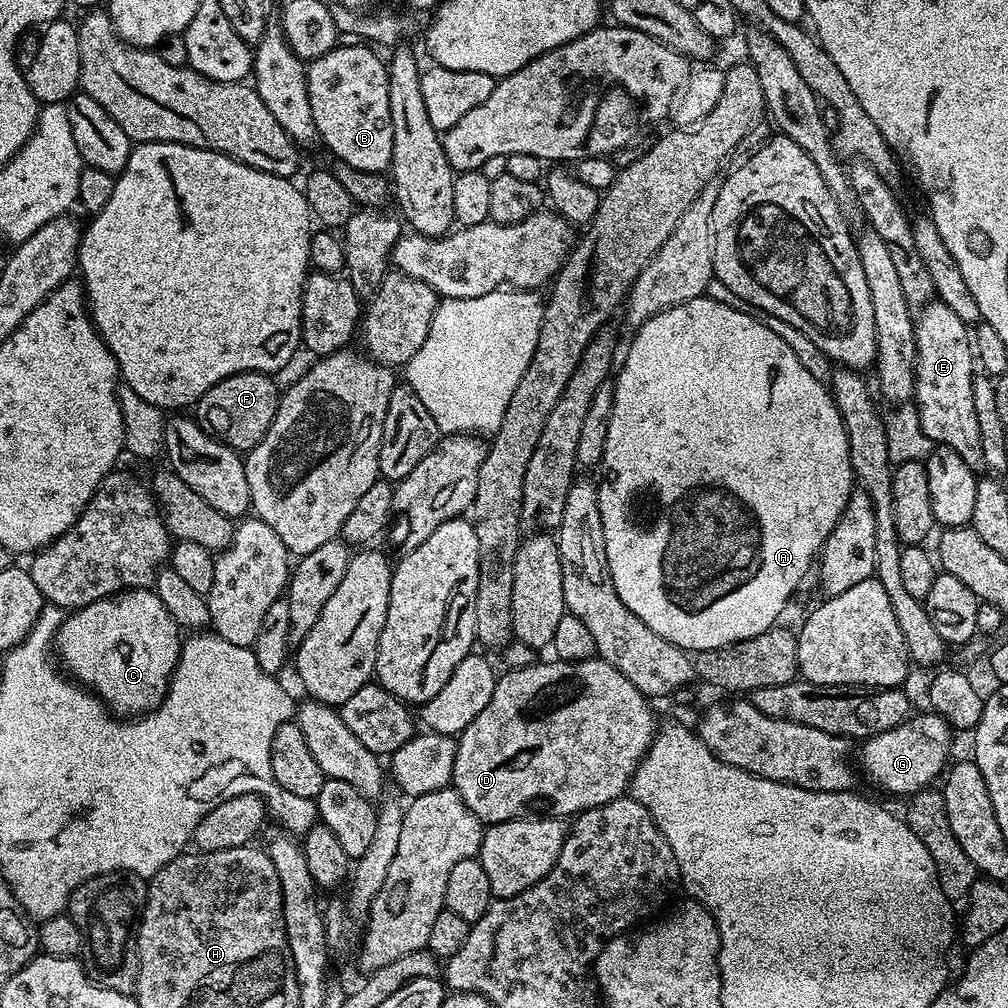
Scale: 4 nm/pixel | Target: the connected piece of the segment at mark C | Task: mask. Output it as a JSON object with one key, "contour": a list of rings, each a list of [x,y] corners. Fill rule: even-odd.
{"contour":[[[129,588],[127,592],[116,592],[98,602],[90,602],[84,608],[69,611],[56,632],[54,652],[63,671],[95,692],[117,717],[135,718],[153,712],[164,701],[168,684],[176,672],[181,643],[182,629],[174,622],[170,610],[162,606],[162,598],[158,598],[154,590]]]}

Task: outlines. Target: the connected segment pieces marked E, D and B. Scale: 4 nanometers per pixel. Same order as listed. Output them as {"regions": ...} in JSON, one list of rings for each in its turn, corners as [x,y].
{"regions":[[[[939,302],[927,304],[926,307],[919,313],[916,325],[916,390],[914,393],[914,403],[916,413],[920,416],[922,430],[931,438],[933,445],[943,446],[954,450],[958,454],[962,454],[962,458],[973,470],[984,468],[984,459],[982,458],[982,438],[978,435],[978,418],[974,415],[974,398],[972,397],[972,381],[974,379],[974,344],[970,339],[969,325],[962,322],[962,318],[958,318],[958,314],[954,314],[954,310],[950,310],[950,306]]],[[[599,658],[590,660],[551,659],[546,661],[545,664],[537,662],[525,668],[514,668],[505,671],[505,676],[503,674],[497,679],[494,694],[491,695],[486,708],[458,736],[451,787],[456,789],[456,793],[460,795],[462,802],[466,802],[466,806],[470,806],[470,810],[474,810],[474,814],[484,821],[485,825],[501,824],[504,820],[519,817],[523,813],[520,811],[527,804],[532,804],[535,800],[540,799],[544,799],[553,808],[549,809],[560,818],[572,818],[586,811],[587,808],[602,806],[606,802],[618,799],[629,791],[632,775],[636,773],[637,766],[640,765],[642,758],[648,753],[648,747],[652,745],[652,740],[658,731],[656,716],[652,713],[651,706],[648,705],[651,704],[649,697],[642,695],[638,686],[634,686],[634,682],[630,682],[630,678],[626,678],[626,674],[622,674],[617,668],[610,666],[605,660]]],[[[350,42],[354,44],[341,43],[335,48],[331,48],[326,54],[322,54],[317,60],[311,61],[307,65],[308,69],[308,93],[310,94],[310,110],[314,110],[314,126],[318,126],[318,134],[322,144],[325,144],[333,153],[335,159],[349,164],[357,172],[383,172],[389,171],[392,162],[392,151],[394,150],[394,126],[390,126],[390,90],[388,89],[388,66],[387,63],[375,52],[375,47],[364,42]]]]}

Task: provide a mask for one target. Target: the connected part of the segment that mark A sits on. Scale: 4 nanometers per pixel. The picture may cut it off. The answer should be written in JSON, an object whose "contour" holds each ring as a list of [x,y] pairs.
{"contour":[[[707,295],[667,308],[635,329],[633,336],[636,337],[624,356],[620,377],[614,380],[616,393],[602,461],[604,481],[599,481],[596,490],[614,590],[625,606],[634,610],[634,614],[654,630],[654,634],[662,634],[666,642],[689,653],[705,652],[754,638],[754,634],[762,634],[779,621],[776,619],[783,614],[792,591],[799,586],[808,567],[811,564],[813,567],[814,557],[823,549],[846,502],[852,497],[854,477],[848,435],[838,406],[825,381],[814,378],[814,374],[798,362],[798,354],[794,354],[774,330],[751,314],[723,305]]]}

